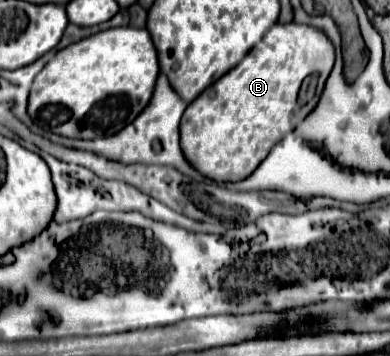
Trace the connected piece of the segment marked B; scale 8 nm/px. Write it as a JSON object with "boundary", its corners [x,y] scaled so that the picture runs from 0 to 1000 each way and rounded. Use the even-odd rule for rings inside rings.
{"boundary":[[[708,65],[621,177],[477,301],[462,340],[462,413],[472,441],[544,508],[600,514],[631,503],[692,419],[795,317],[800,289],[785,301],[759,295],[774,228],[815,205],[815,239],[831,239],[851,183],[856,132],[831,93],[790,70]]]}

